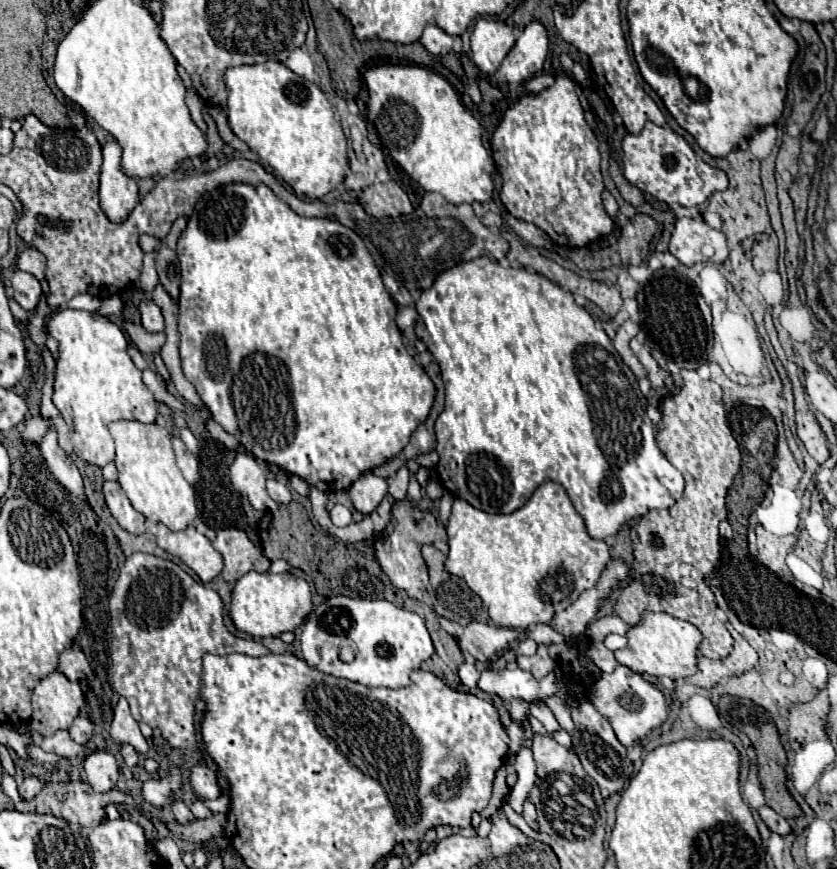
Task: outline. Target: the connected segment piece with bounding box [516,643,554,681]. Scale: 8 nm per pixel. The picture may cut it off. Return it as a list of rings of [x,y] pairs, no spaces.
[[[538,643],[536,655],[532,655],[532,657],[522,657],[520,655],[516,661],[518,661],[520,669],[532,673],[534,679],[538,679],[538,681],[544,679],[552,671],[552,667],[554,667],[554,661],[548,655],[548,645],[544,645],[544,643]]]

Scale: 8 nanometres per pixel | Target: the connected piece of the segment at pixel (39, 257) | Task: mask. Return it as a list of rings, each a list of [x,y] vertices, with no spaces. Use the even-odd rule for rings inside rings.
[[[28,247],[28,249],[24,249],[24,251],[20,253],[20,257],[18,257],[18,267],[20,267],[22,271],[32,273],[38,281],[42,281],[42,279],[44,279],[46,259],[44,259],[44,255],[42,255],[40,251]]]

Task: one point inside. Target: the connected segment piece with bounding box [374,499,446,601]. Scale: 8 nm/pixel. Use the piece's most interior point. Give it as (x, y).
(398, 552)

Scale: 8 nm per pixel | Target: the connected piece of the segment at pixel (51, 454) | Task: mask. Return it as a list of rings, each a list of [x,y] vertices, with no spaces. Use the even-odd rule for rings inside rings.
[[[48,427],[46,435],[42,437],[42,443],[38,447],[40,447],[42,457],[46,459],[46,465],[50,467],[54,477],[66,487],[66,491],[84,499],[80,471],[74,465],[74,461],[70,459],[70,455],[66,455],[66,451],[62,451],[62,447],[58,445],[58,433],[54,427]]]

